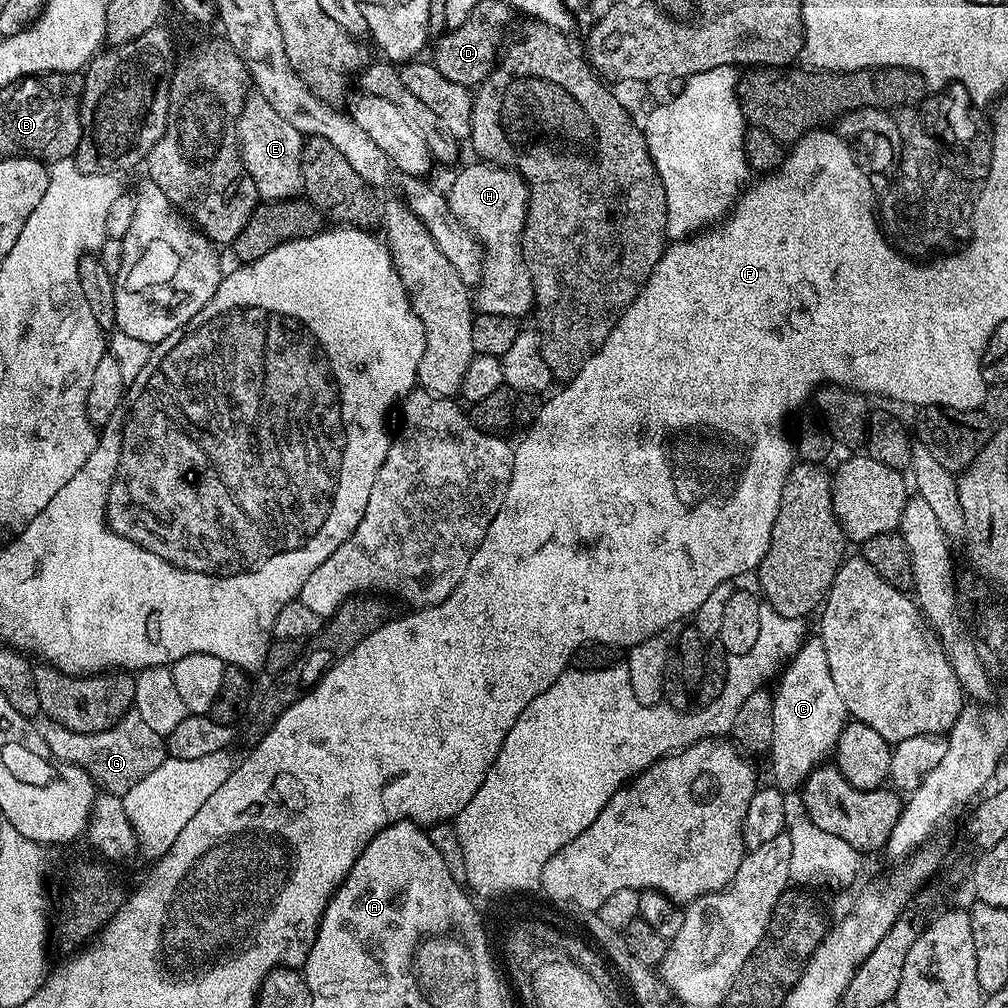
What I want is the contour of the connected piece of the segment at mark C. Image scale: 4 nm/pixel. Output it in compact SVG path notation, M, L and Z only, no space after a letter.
M818 636L805 639L803 646L785 665L779 680L770 702L772 730L768 758L772 764L773 783L788 794L790 790L797 791L805 777L829 759L850 717L830 677L825 646Z

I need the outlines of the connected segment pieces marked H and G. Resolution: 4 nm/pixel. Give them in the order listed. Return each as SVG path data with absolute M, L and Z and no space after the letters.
M491 162L468 164L446 188L448 205L470 230L472 237L484 247L484 276L474 292L474 304L480 312L521 318L533 311L536 299L530 270L524 261L520 241L524 239L524 223L528 213L528 184L513 168Z
M129 710L117 724L101 732L75 732L66 726L51 722L45 723L45 725L43 725L42 731L46 738L46 746L50 746L50 750L57 758L62 762L70 762L74 766L86 770L86 774L90 774L90 778L96 783L97 789L118 797L123 797L124 793L130 790L130 786L134 786L134 782L146 778L146 774L150 774L150 770L158 770L158 766L162 766L162 762L166 758L165 737L160 736L158 730L151 728L143 720L142 714L138 714L134 710Z

